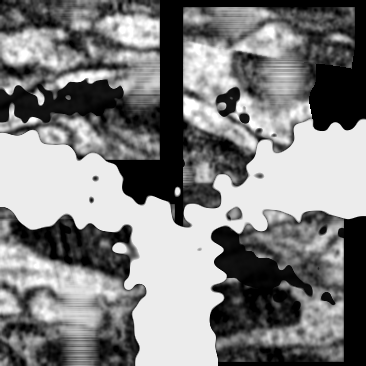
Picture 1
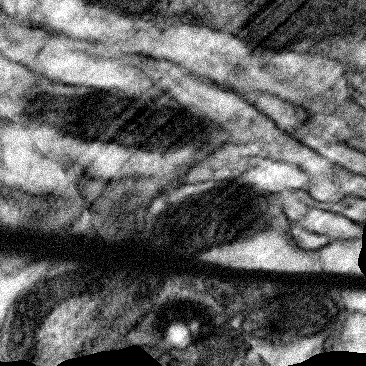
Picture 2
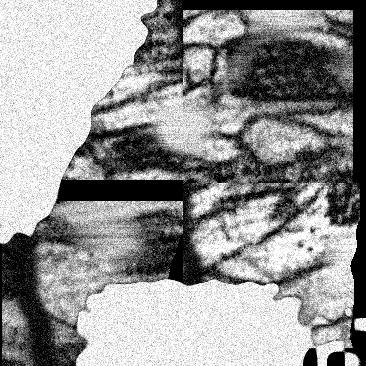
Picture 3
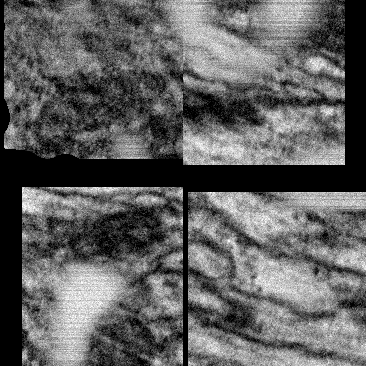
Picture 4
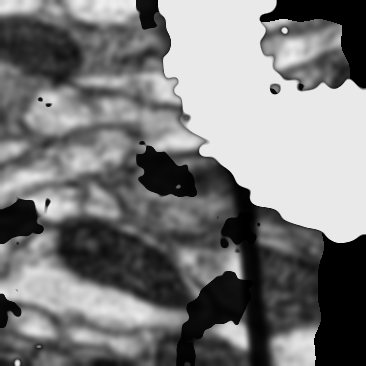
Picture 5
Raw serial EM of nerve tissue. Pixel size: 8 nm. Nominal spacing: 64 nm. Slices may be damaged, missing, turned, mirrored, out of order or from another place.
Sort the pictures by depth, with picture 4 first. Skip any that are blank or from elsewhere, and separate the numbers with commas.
4, 3, 2, 1, 5

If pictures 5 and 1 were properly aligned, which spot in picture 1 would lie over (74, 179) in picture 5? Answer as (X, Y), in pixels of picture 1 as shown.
(65, 122)

